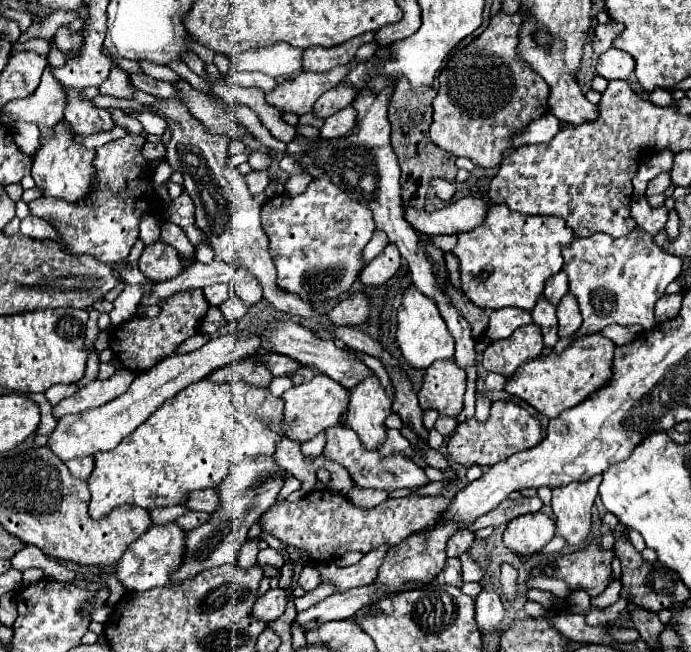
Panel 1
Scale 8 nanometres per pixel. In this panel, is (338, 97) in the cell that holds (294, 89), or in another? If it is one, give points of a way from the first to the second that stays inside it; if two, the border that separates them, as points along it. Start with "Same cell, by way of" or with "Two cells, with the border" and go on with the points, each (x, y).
Two cells, with the border (312, 112), (313, 104), (325, 92), (340, 85)

